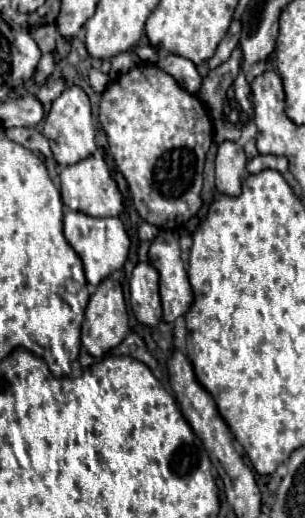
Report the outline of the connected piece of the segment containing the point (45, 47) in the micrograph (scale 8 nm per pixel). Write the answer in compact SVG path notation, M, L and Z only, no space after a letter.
M45 25L45 27L35 29L35 41L37 41L41 53L55 51L55 37L57 37L55 25Z

